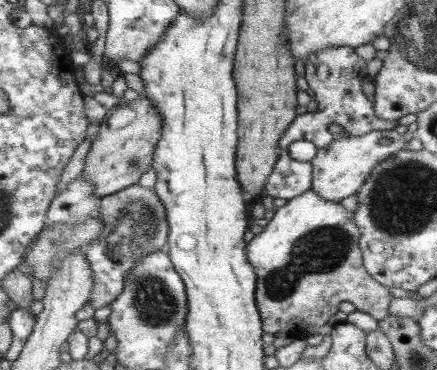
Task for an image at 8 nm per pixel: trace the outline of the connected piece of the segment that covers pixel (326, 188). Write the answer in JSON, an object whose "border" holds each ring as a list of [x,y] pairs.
{"border":[[[394,129],[377,130],[363,136],[337,136],[329,147],[318,149],[312,160],[314,164],[314,188],[323,200],[340,202],[348,196],[361,191],[367,179],[373,175],[375,168],[384,160],[390,159],[397,152],[405,149],[409,141]]]}

